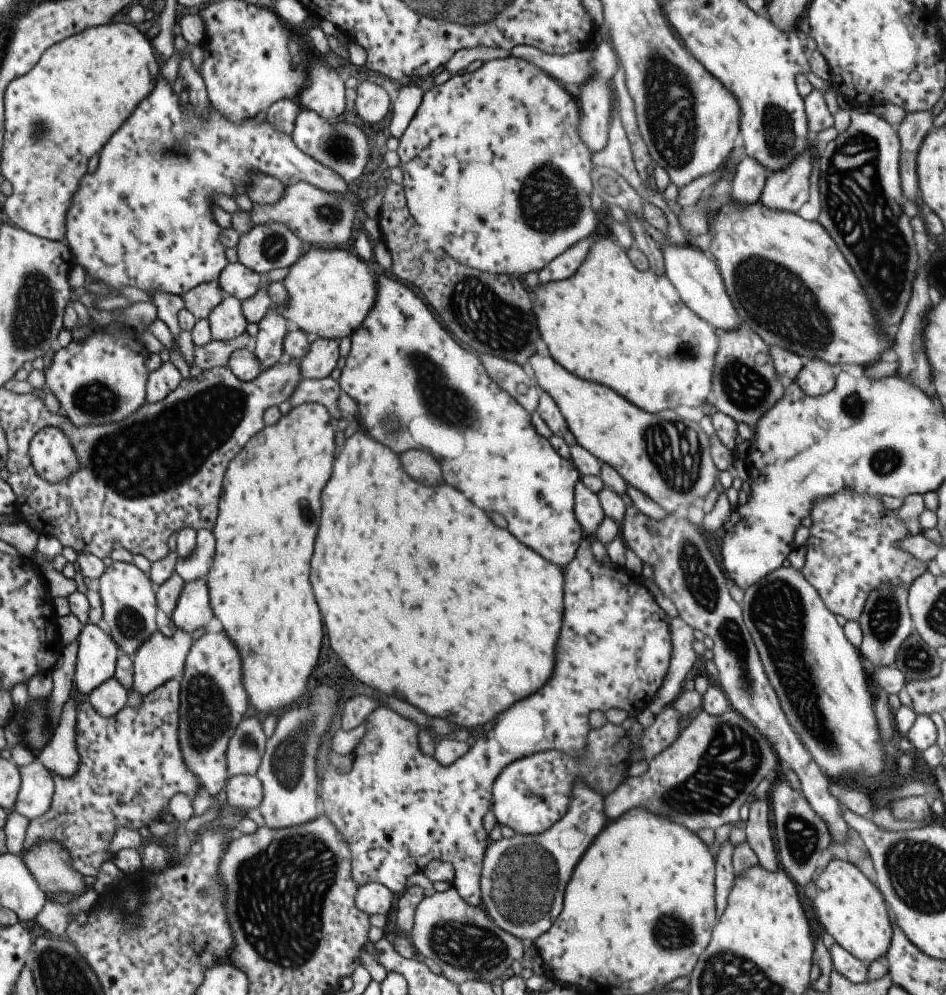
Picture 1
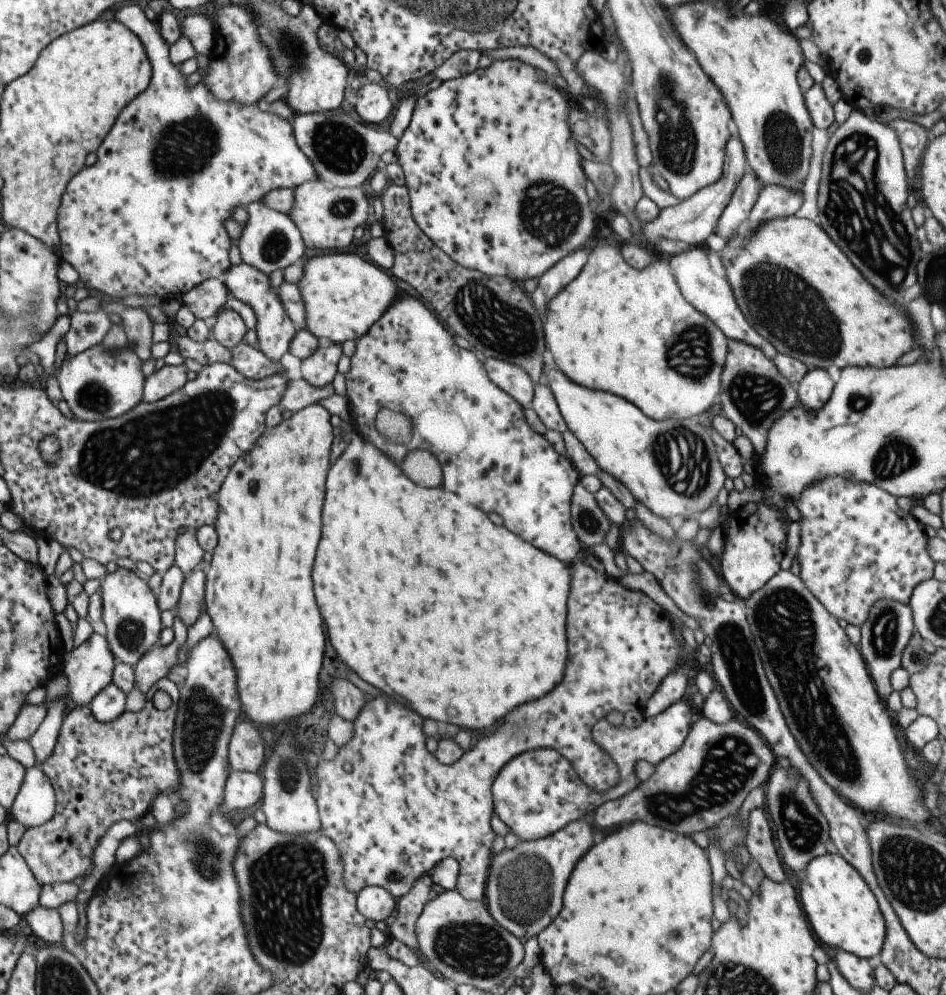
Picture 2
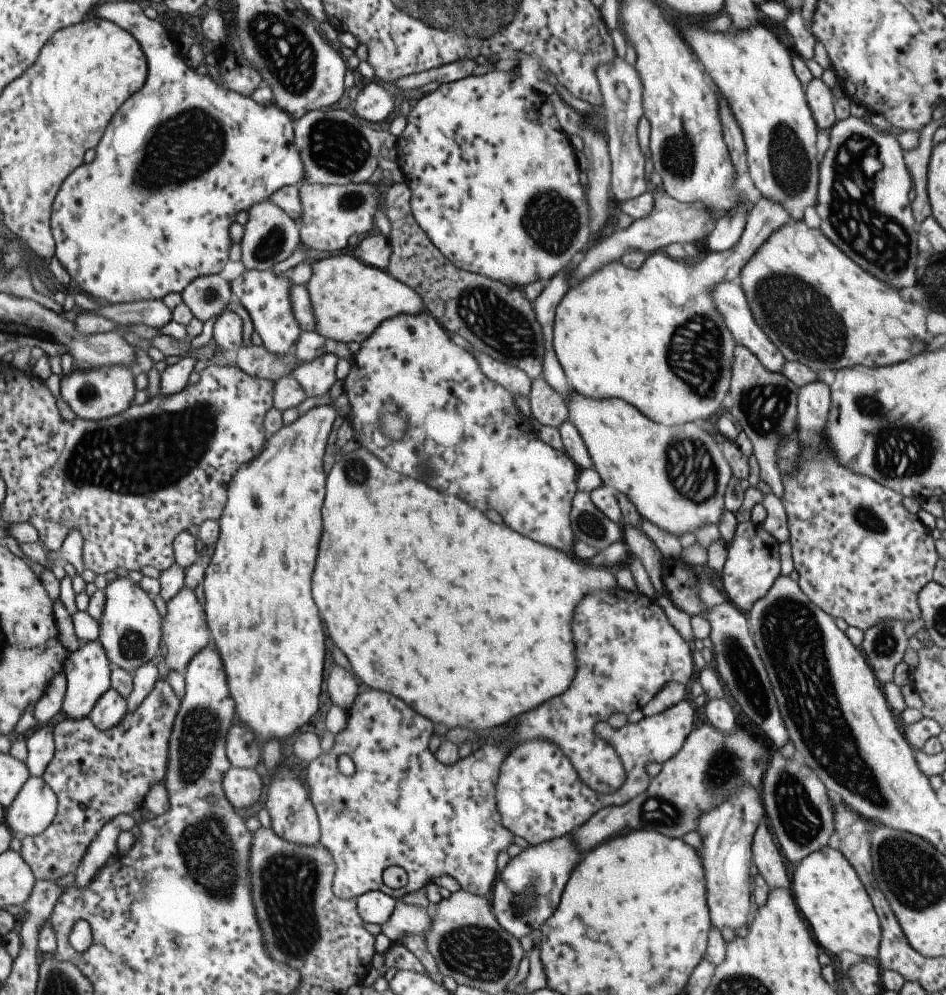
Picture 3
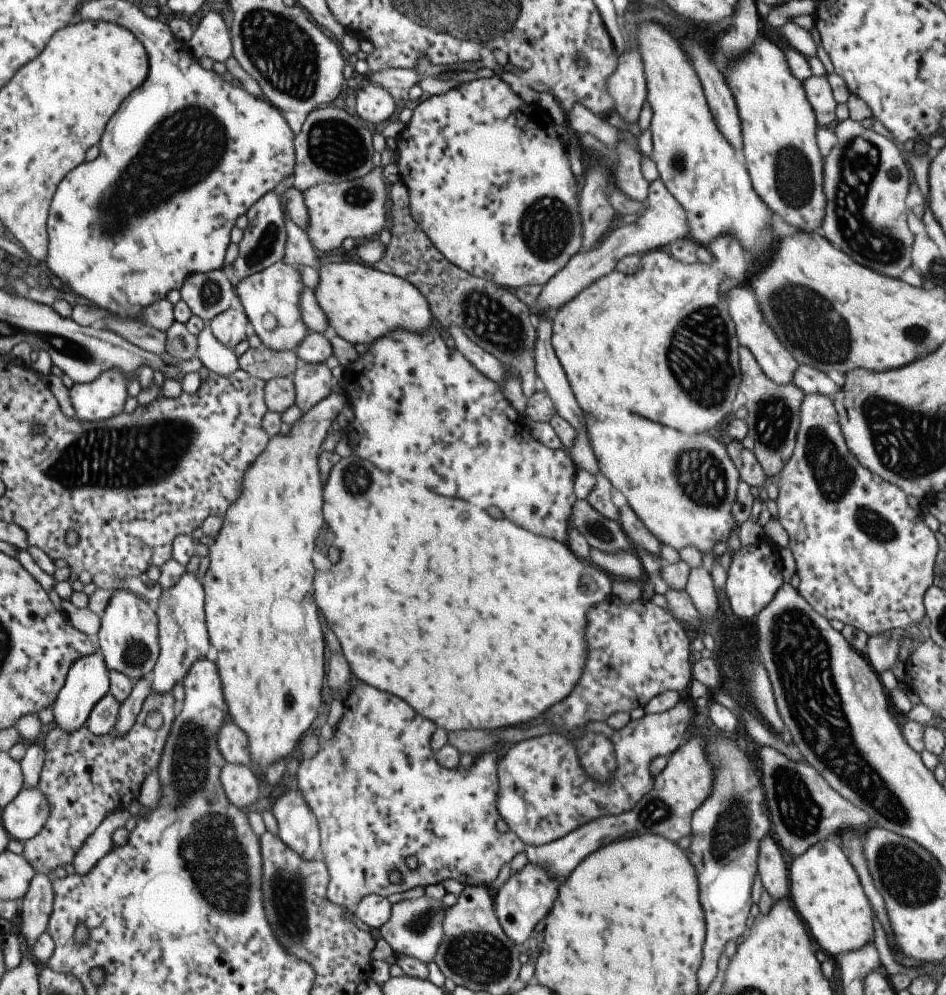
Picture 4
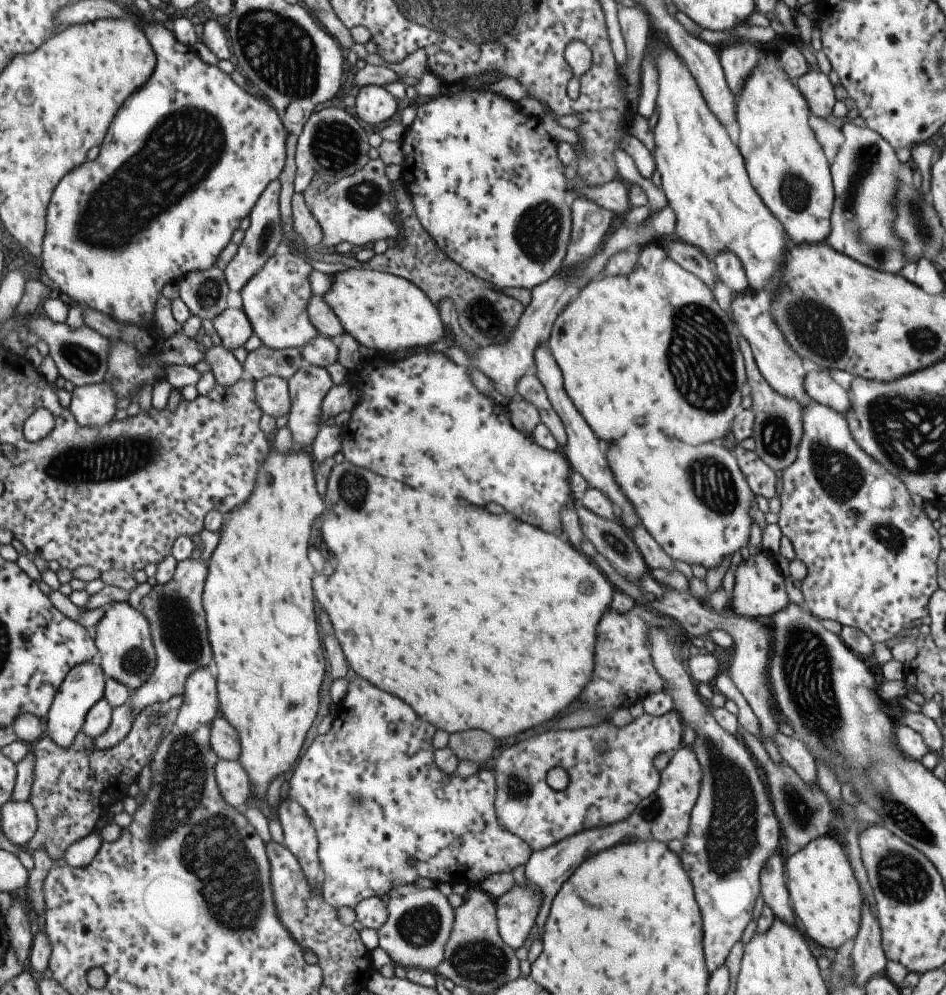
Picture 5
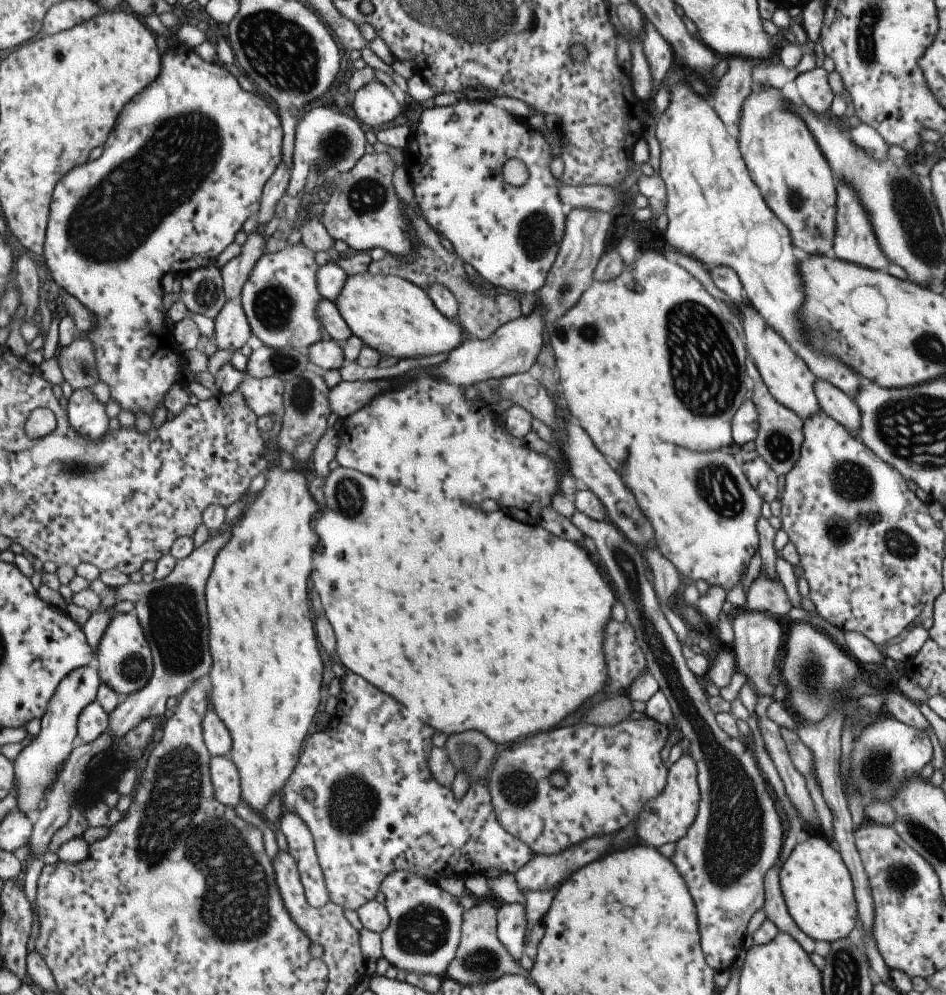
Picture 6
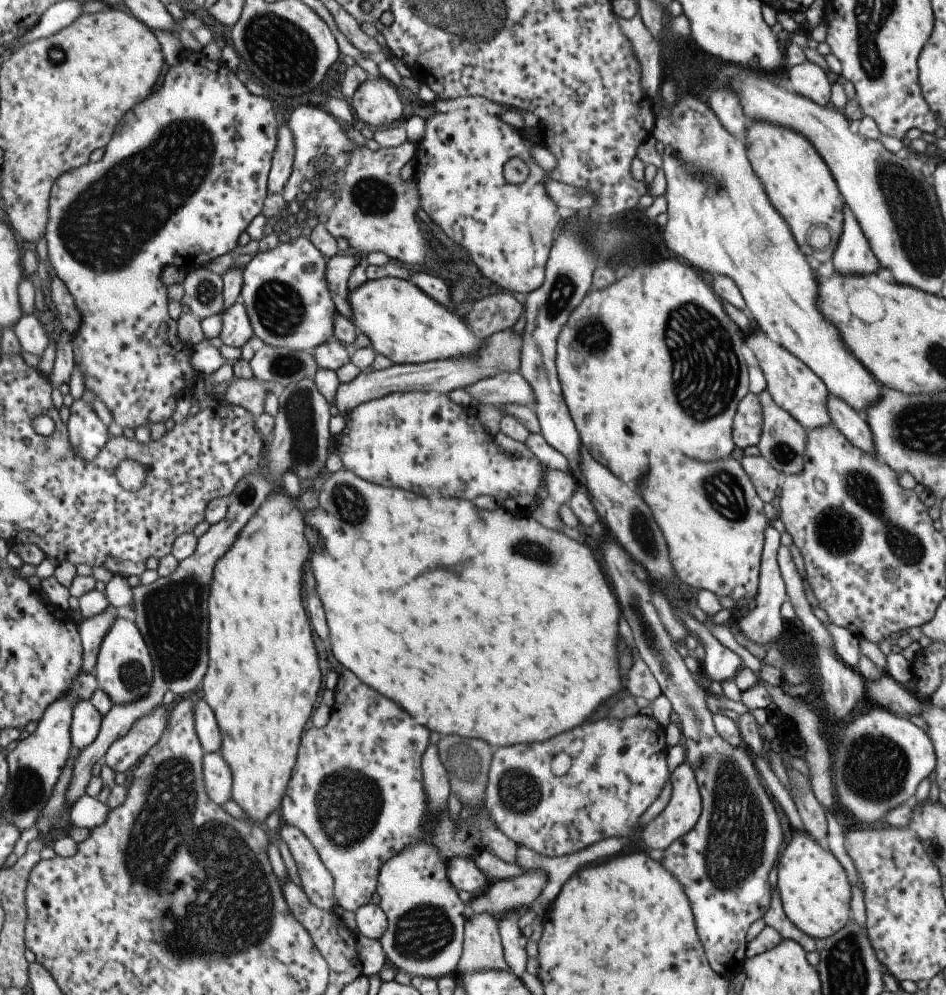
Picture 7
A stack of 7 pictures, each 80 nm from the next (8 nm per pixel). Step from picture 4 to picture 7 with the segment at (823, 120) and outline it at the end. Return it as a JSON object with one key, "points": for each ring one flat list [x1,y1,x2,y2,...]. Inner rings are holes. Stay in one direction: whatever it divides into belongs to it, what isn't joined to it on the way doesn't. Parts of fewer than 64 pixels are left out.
{"points":[[804,61,785,71,794,92,809,98,817,106,830,105,830,84,823,69]]}

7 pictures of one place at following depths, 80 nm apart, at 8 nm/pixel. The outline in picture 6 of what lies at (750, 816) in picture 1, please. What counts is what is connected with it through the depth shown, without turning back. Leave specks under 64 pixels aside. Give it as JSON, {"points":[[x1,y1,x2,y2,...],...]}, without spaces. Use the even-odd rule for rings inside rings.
{"points":[[777,860,775,864,767,870,767,874,765,874,765,878,763,878,765,894,763,910,765,918,771,920,779,932,789,934,789,936,802,947,802,950,809,955,815,950,815,942,797,931,795,924,793,924,786,912,787,908,785,908,785,902,783,902,783,896,781,896,781,890,779,888,778,873,780,869,781,865]]}

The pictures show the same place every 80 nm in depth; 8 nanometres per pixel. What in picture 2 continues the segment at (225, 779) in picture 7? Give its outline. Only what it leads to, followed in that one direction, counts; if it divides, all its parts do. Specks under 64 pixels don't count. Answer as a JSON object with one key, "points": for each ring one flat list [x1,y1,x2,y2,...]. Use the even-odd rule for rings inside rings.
{"points":[[230,770,224,782,223,800,217,807,219,813,251,808,262,795,262,780,256,773]]}

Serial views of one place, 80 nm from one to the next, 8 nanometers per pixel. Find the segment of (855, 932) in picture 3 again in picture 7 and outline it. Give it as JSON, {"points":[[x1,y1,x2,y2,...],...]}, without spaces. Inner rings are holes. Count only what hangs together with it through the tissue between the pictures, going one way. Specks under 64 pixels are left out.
{"points":[[794,834,778,857,776,890,789,922,815,940,841,930,851,919,851,884,835,856,810,837]]}

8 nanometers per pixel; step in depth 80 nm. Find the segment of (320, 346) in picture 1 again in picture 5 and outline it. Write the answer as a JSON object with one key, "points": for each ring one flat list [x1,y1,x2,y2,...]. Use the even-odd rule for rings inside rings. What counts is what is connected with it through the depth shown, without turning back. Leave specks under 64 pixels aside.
{"points":[[304,364,286,380,289,413,286,427,295,447,310,448,320,428,319,406,332,386,324,368]]}

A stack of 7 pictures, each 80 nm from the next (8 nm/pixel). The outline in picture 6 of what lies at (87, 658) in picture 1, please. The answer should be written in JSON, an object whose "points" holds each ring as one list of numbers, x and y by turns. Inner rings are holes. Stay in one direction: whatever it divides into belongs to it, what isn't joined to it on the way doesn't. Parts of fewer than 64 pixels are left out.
{"points":[[86,665,67,674,67,677,59,682,58,688,47,704,47,709,43,712,39,732,34,737,28,737,23,750,17,752,15,758,11,760,14,779,17,781,17,785,13,787,17,788,15,809,23,812,23,816,27,816,29,810,42,808,46,792,55,783,57,774,73,749,79,710,95,701,95,694,101,684,94,665]]}

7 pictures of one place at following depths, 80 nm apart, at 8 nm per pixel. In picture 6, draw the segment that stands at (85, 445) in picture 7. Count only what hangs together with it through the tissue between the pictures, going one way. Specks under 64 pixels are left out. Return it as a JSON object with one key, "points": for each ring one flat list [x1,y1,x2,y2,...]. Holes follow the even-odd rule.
{"points":[[88,388,75,390,65,408,69,426,79,436,85,436,89,442,97,442,105,434,110,420,105,414,104,406]]}

